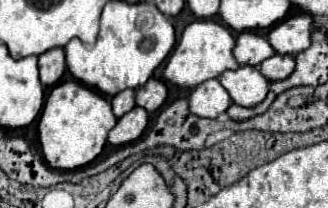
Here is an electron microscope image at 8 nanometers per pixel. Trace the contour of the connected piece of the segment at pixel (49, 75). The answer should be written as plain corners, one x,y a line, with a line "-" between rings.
54,48
48,50
40,56
40,80
44,86
54,86
64,70
66,70
66,60
64,60
64,50
62,48

